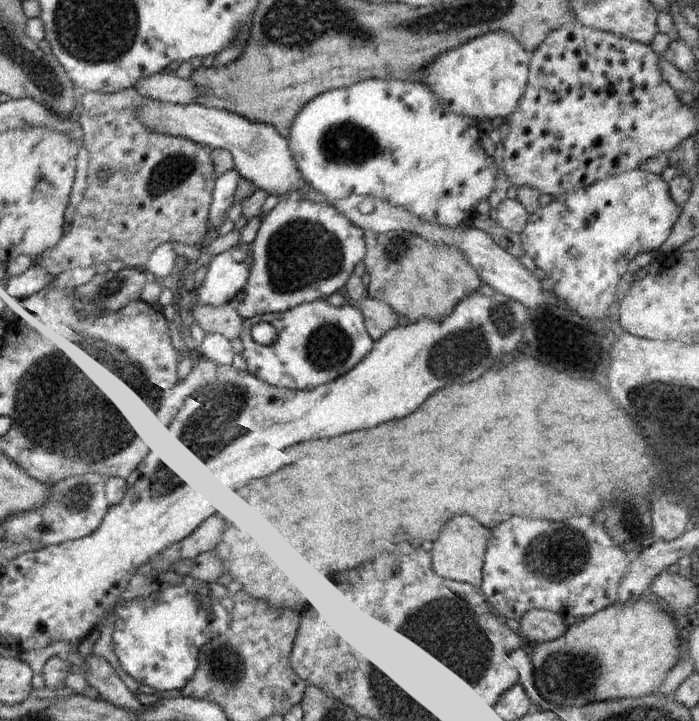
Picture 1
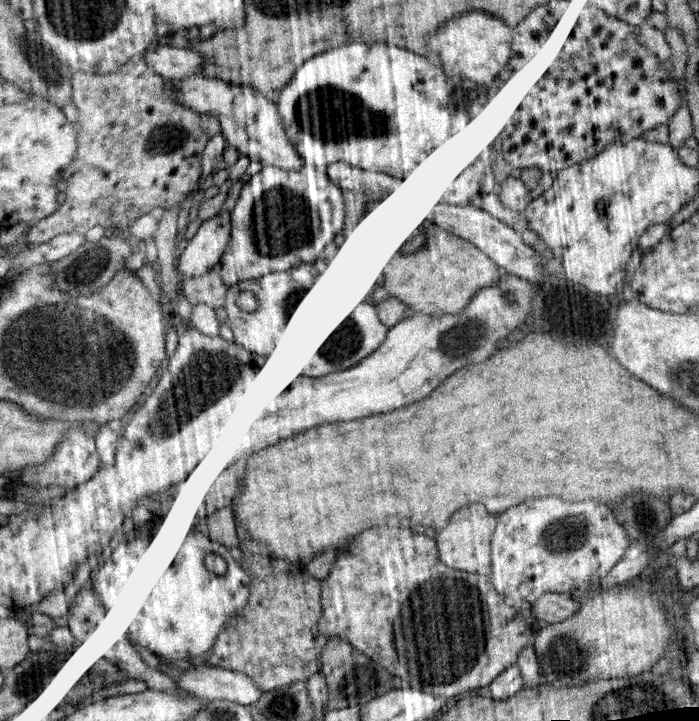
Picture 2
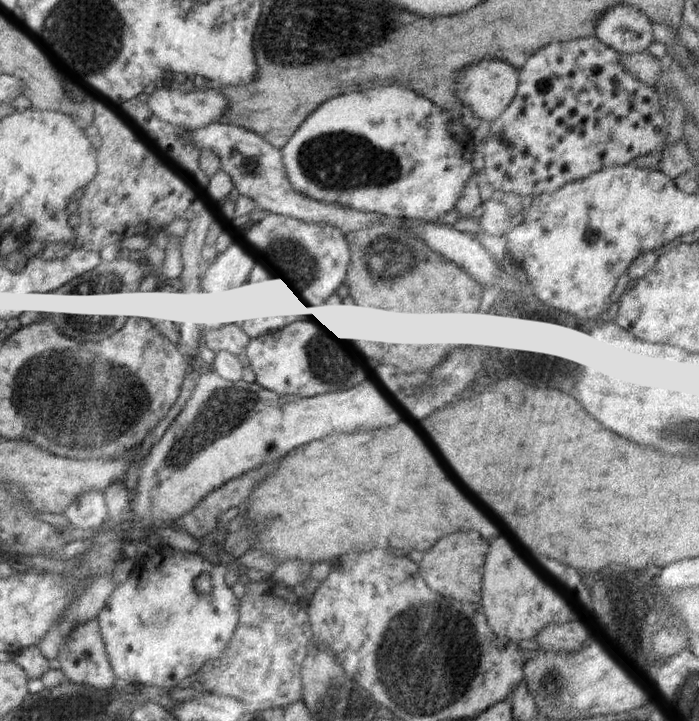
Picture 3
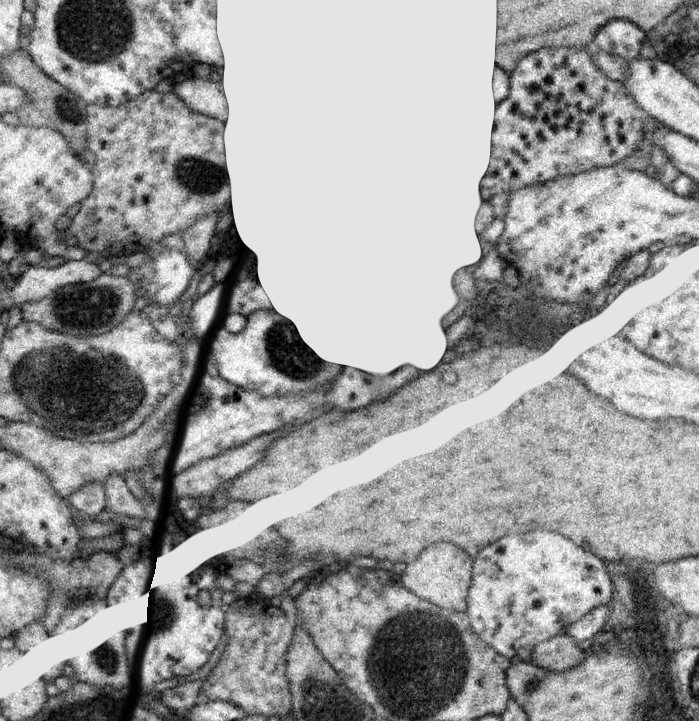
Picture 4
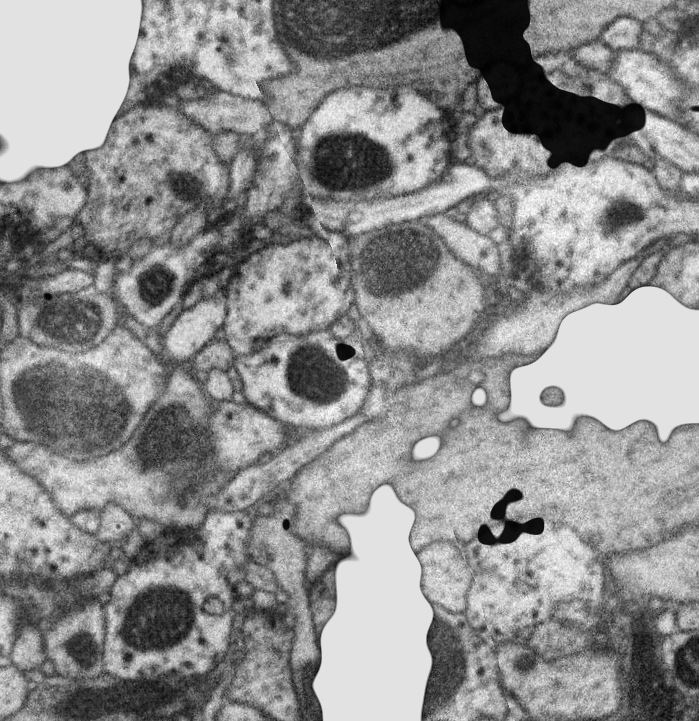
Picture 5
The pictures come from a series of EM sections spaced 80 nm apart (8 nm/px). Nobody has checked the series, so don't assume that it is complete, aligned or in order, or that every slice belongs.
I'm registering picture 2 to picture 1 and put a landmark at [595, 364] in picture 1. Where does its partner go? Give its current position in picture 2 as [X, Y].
[610, 340]

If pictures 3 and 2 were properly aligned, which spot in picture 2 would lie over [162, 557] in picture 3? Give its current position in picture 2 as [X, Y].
[153, 519]

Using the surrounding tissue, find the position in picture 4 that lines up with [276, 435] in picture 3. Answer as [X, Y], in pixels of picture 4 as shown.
[244, 429]

